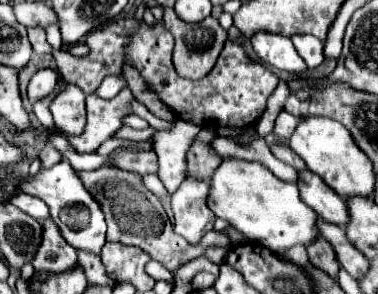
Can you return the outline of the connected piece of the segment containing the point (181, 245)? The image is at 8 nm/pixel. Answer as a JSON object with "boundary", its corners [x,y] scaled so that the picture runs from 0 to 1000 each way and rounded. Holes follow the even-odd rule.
{"boundary":[[[357,588],[357,602],[341,595],[325,616],[325,629],[304,622],[304,636],[294,636],[294,622],[283,622],[283,650],[294,650],[294,663],[315,663],[315,677],[304,677],[315,697],[278,711],[278,745],[283,745],[283,772],[288,772],[283,779],[283,820],[368,840],[373,854],[399,867],[410,888],[431,895],[447,922],[458,922],[474,901],[537,867],[537,854],[548,840],[569,833],[569,840],[606,847],[606,813],[579,786],[553,786],[526,820],[526,833],[500,833],[479,799],[463,799],[452,786],[452,759],[442,759],[442,724],[431,711],[426,684],[378,629],[368,588]],[[294,718],[304,718],[304,731],[294,731]]]}

